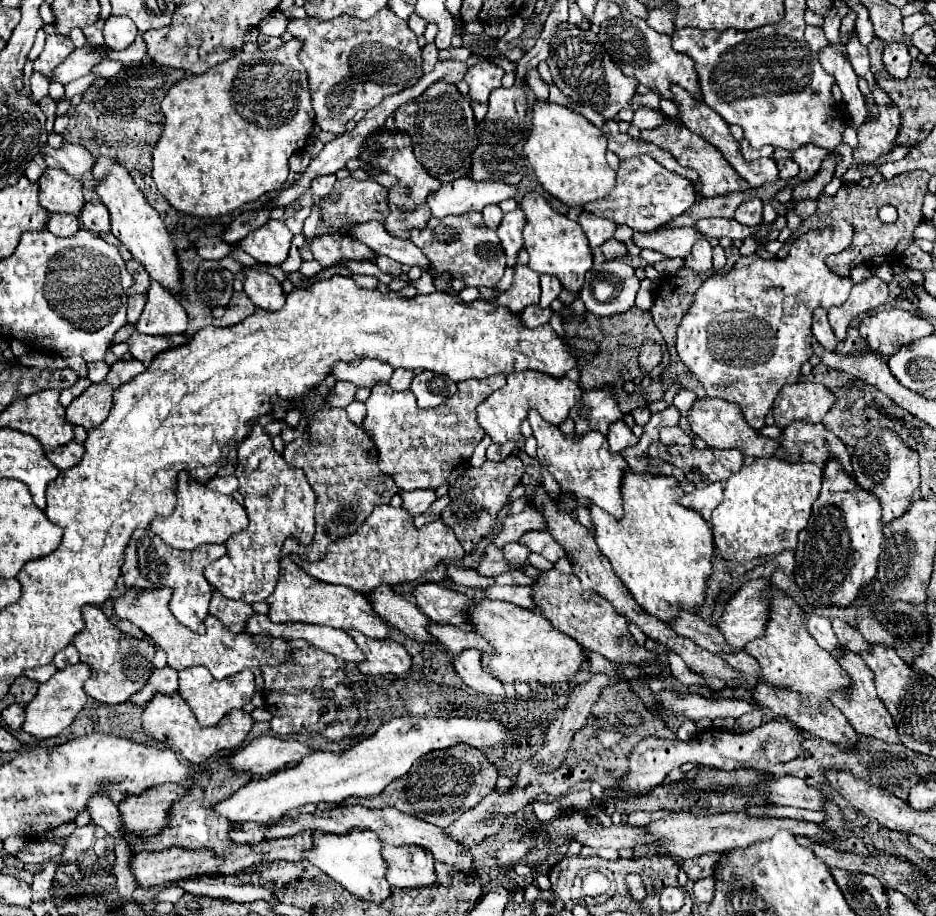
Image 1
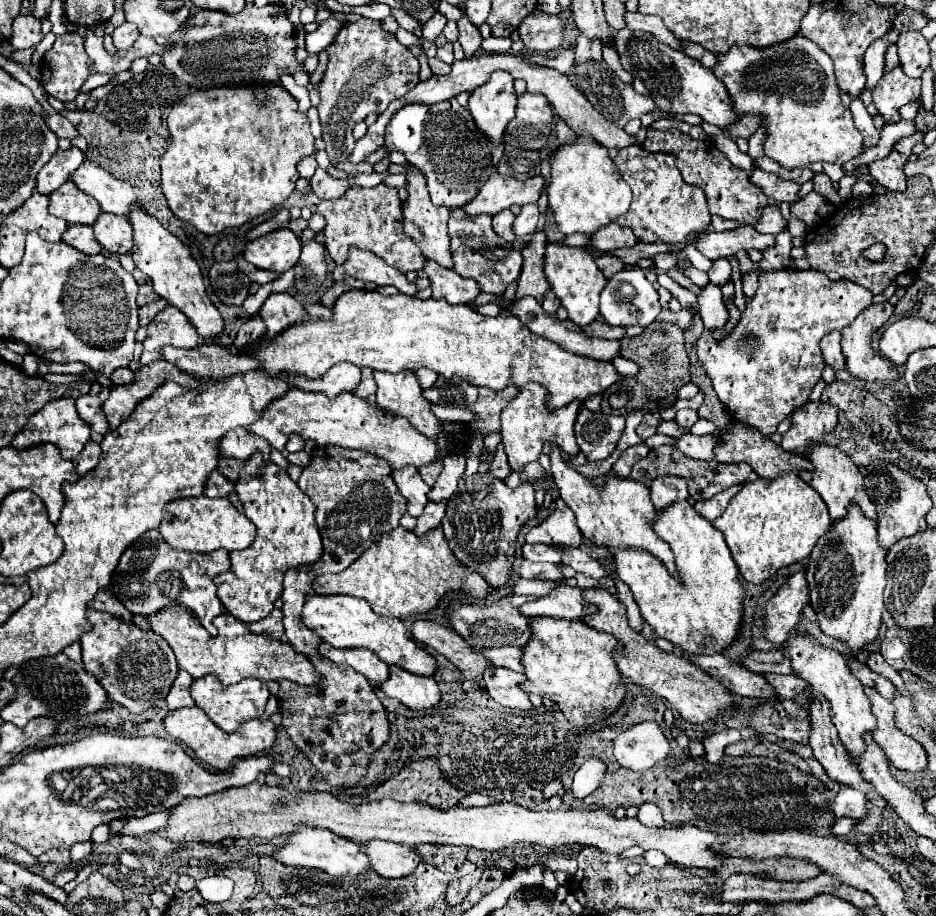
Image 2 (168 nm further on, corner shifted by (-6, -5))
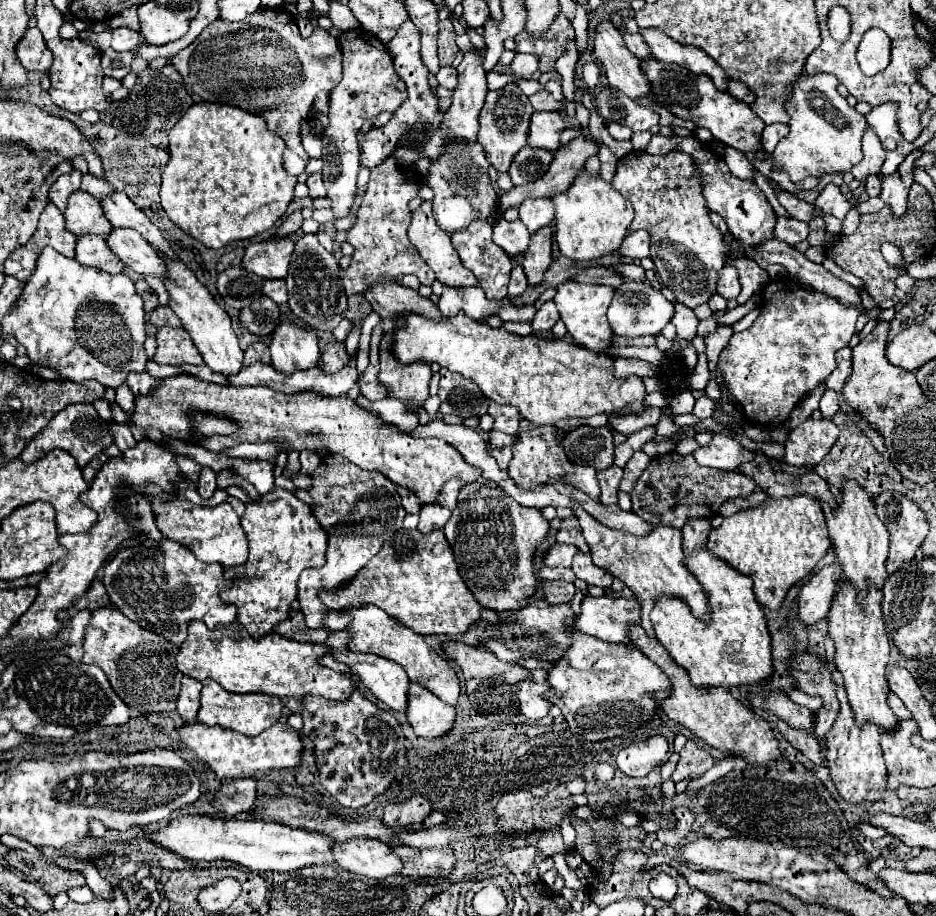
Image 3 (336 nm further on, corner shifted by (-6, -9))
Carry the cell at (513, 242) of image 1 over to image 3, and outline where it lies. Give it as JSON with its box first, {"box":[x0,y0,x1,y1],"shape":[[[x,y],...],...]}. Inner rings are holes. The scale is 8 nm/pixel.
{"box":[519,198,553,234],"shape":[[[537,198],[537,200],[525,200],[519,206],[519,218],[527,226],[531,234],[535,234],[539,228],[549,226],[553,220],[553,210],[551,210],[551,200],[549,198]]]}

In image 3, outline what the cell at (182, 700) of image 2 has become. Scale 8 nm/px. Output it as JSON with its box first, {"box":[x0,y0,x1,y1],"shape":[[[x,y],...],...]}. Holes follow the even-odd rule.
{"box":[177,676,201,720],"shape":[[[183,676],[181,694],[177,698],[177,712],[185,720],[195,720],[197,710],[199,710],[199,692],[201,692],[201,682],[189,676]]]}

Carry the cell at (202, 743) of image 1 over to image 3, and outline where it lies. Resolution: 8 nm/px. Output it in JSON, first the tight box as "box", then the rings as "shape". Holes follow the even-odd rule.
{"box":[179,722,303,778],"shape":[[[191,722],[179,728],[179,738],[187,748],[197,752],[197,758],[207,762],[219,778],[247,778],[271,768],[295,768],[299,766],[299,754],[303,750],[299,732],[283,722],[273,724],[255,738],[247,738],[239,732],[231,732],[221,726],[205,726],[201,722]]]}

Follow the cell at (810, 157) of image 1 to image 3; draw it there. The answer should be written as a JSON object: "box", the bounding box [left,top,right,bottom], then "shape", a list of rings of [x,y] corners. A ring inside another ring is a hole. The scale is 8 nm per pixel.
{"box":[815,184,851,220],"shape":[[[827,184],[823,188],[823,192],[819,194],[819,198],[815,200],[815,206],[821,208],[825,214],[833,214],[839,220],[843,220],[845,214],[849,212],[849,208],[851,208],[849,200],[841,194],[839,186],[835,186],[835,184]]]}

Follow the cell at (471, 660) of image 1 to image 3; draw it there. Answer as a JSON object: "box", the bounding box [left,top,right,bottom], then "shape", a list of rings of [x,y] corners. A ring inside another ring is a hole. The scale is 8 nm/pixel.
{"box":[517,680,549,720],"shape":[[[531,680],[517,682],[517,700],[519,700],[519,714],[527,716],[529,720],[541,720],[549,712],[547,700],[543,694],[547,692],[547,684],[535,684]]]}

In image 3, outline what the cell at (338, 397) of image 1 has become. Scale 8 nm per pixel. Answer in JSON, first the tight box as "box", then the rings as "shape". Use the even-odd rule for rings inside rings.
{"box":[359,322,385,400],"shape":[[[383,322],[373,328],[371,352],[369,352],[369,366],[367,366],[367,370],[359,378],[361,394],[365,398],[369,398],[369,400],[385,398],[385,390],[383,390],[383,386],[379,386],[379,380],[377,380],[377,372],[379,372],[379,330],[383,330]]]}

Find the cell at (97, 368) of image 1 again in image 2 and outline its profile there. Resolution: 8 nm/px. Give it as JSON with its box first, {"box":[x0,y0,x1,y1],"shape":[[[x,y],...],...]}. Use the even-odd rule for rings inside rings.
{"box":[111,368,135,386],"shape":[[[119,368],[119,370],[115,370],[115,372],[111,374],[111,380],[119,386],[119,384],[133,382],[133,376],[135,376],[135,372],[133,372],[133,370],[129,370],[129,368]]]}

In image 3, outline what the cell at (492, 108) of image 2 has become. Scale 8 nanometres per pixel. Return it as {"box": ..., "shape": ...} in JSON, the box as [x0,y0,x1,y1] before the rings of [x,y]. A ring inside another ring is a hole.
{"box":[477,84,533,172],"shape":[[[507,84],[505,88],[491,90],[487,94],[487,100],[479,114],[479,136],[477,138],[483,144],[489,164],[493,164],[499,172],[507,172],[511,158],[525,146],[531,114],[533,114],[533,108],[529,104],[529,98],[515,84]]]}

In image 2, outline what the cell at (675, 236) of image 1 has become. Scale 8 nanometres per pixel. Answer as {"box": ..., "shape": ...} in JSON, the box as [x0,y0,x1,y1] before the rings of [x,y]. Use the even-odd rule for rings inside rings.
{"box":[697,226,775,258],"shape":[[[737,226],[729,232],[707,232],[699,238],[697,250],[707,258],[729,258],[739,250],[767,250],[775,246],[775,236],[761,234],[753,226]]]}

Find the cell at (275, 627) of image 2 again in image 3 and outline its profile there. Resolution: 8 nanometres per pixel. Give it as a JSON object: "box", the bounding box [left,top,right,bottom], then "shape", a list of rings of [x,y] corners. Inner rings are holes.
{"box":[273,610,327,644],"shape":[[[291,610],[289,618],[285,618],[283,622],[279,622],[273,632],[289,638],[289,640],[299,640],[299,642],[311,642],[311,644],[323,644],[327,638],[327,630],[319,628],[319,630],[311,630],[303,624],[303,614],[299,610]]]}

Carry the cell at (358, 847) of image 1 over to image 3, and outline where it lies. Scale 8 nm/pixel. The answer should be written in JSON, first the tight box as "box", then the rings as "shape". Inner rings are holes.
{"box":[151,816,331,872],"shape":[[[177,816],[169,826],[151,836],[153,842],[189,860],[229,860],[255,872],[293,872],[311,864],[329,864],[331,838],[303,828],[263,820],[221,820],[209,816]]]}

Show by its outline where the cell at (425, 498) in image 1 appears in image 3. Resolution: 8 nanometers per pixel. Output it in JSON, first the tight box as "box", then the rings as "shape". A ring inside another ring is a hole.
{"box":[397,486,423,514],"shape":[[[401,486],[397,487],[397,492],[401,496],[401,500],[403,500],[403,508],[405,508],[409,514],[419,514],[419,510],[421,510],[421,506],[423,506],[423,502],[419,500],[419,496],[417,496],[415,492],[411,492],[411,490],[407,490],[407,488]]]}

